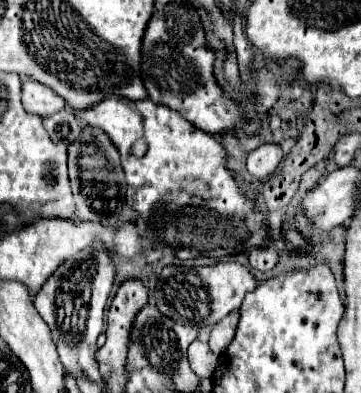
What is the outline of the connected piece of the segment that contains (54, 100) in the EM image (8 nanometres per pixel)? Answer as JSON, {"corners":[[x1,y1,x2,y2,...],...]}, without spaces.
{"corners":[[23,79,21,99,23,99,23,105,27,111,37,113,41,117,51,115,65,107,63,99,59,99,59,95,55,95,55,91,51,91,49,87,45,87,37,81,31,81,31,79]]}

